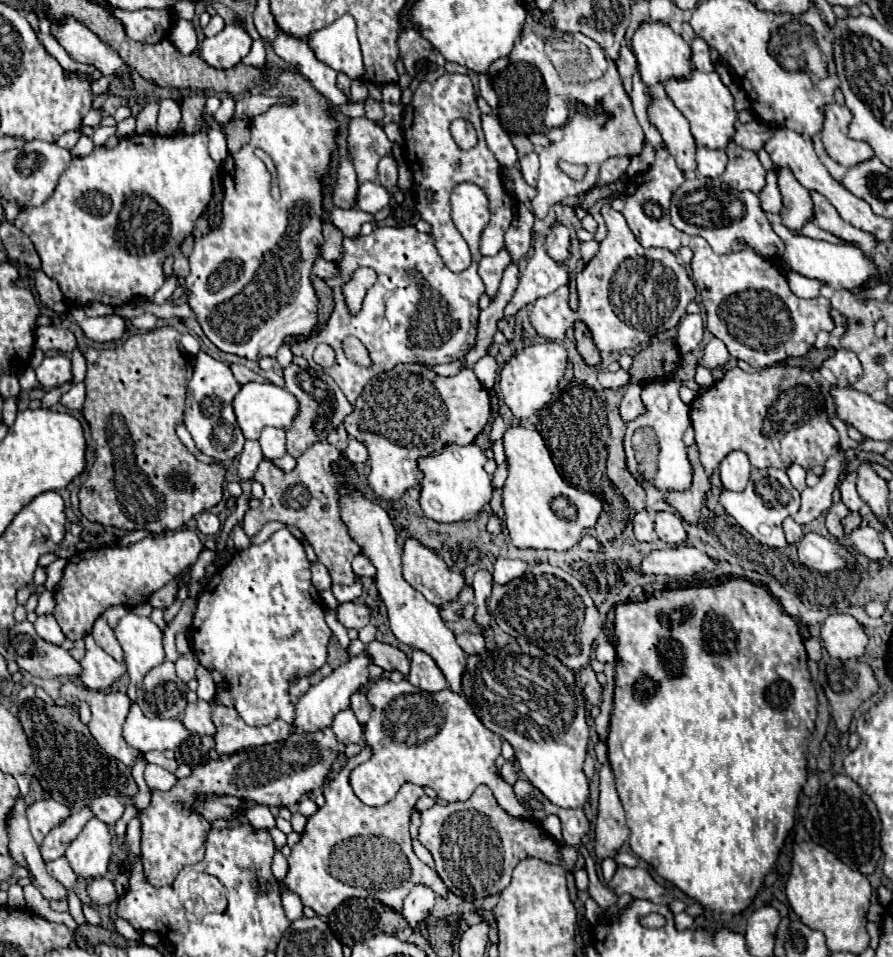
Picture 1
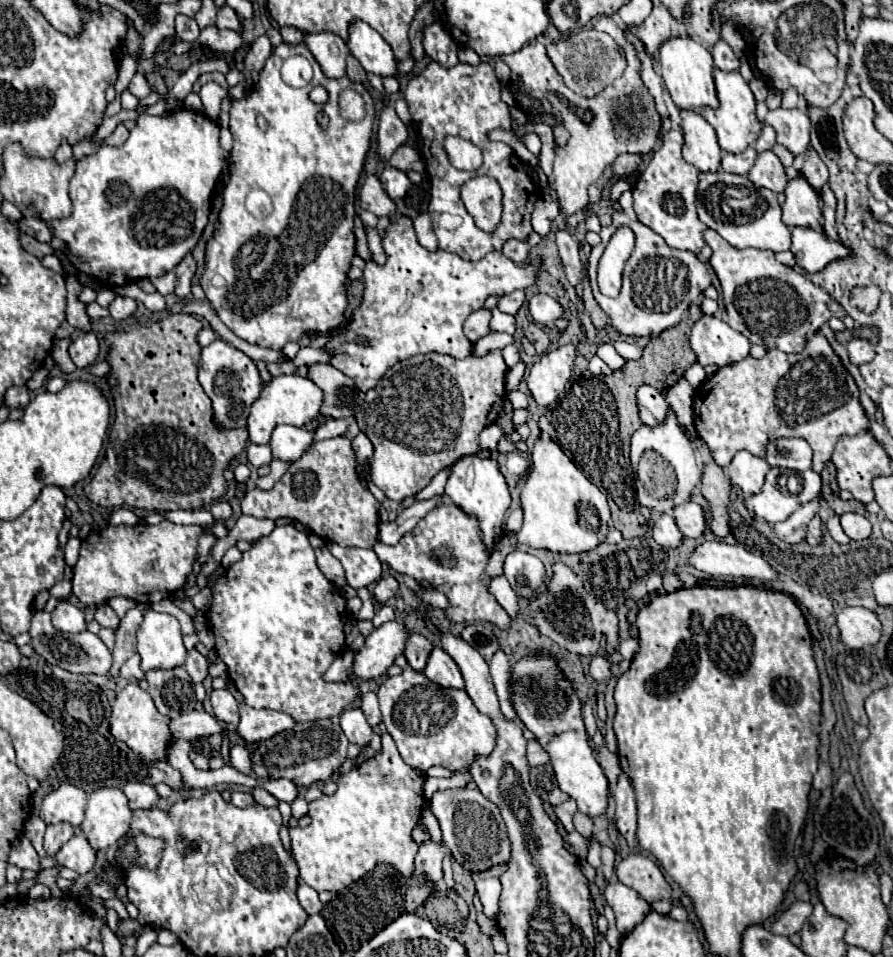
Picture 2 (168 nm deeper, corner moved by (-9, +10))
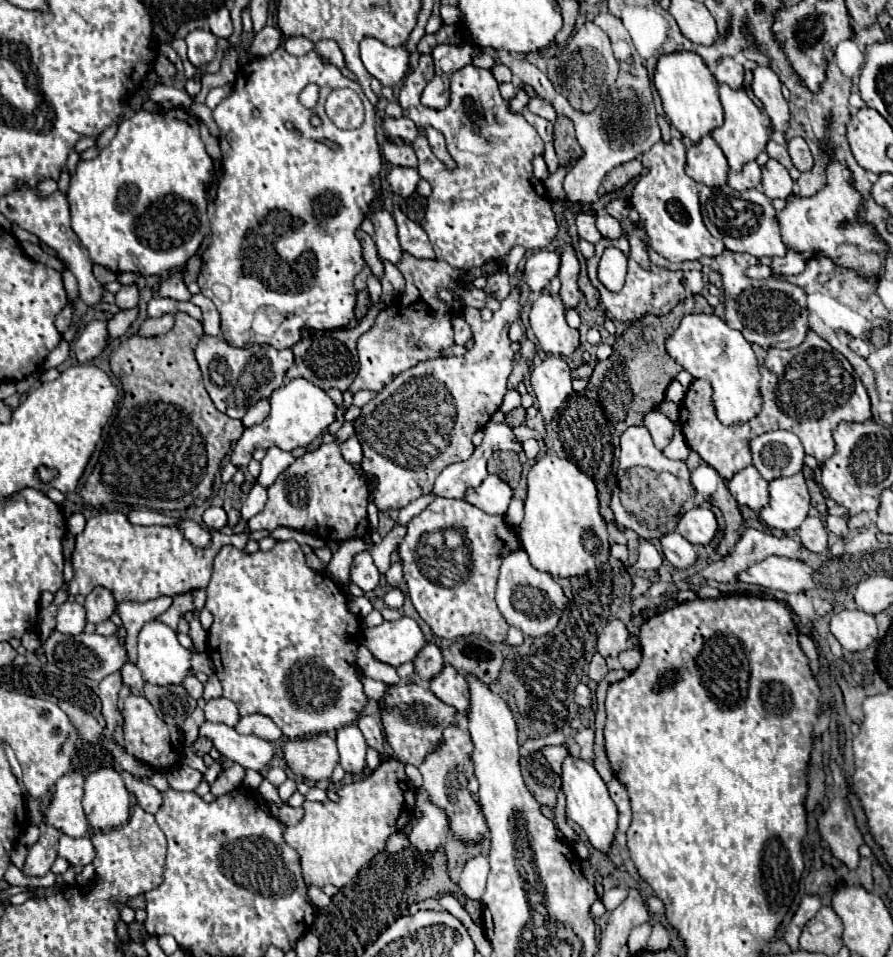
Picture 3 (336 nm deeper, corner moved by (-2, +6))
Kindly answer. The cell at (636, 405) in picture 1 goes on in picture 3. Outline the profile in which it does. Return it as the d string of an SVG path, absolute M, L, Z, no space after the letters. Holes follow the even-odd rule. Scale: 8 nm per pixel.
M650 410L644 416L644 426L648 428L654 444L660 450L664 450L668 446L670 438L672 438L672 430L674 430L672 420L666 418L666 416L662 416L662 412L658 412L658 410Z

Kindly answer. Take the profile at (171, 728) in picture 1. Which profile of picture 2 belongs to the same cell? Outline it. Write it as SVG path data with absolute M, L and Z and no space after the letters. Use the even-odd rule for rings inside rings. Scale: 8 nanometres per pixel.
M185 712L185 716L179 716L171 720L169 724L173 736L183 738L183 740L195 740L201 736L211 736L211 734L223 734L229 736L231 740L237 740L237 732L231 728L227 730L215 716L207 712Z

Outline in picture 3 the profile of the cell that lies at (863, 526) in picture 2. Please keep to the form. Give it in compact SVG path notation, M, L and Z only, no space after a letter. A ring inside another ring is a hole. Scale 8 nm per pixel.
M826 516L826 528L830 532L834 532L836 536L840 538L846 538L850 534L850 528L848 528L848 522L840 516Z

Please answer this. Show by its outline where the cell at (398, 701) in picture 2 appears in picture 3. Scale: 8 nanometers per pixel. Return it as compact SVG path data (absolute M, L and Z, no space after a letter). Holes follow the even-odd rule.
M398 682L386 690L380 704L382 726L386 742L394 750L394 756L402 764L420 766L422 760L442 744L442 732L448 726L458 726L458 710L438 700L430 690L422 688L416 682Z

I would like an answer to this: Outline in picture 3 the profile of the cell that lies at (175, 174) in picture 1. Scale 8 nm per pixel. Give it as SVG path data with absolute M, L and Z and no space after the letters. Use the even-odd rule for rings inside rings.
M172 108L168 112L136 112L132 118L126 118L120 122L118 134L114 136L114 140L100 150L100 154L92 160L80 160L76 170L70 176L70 188L66 192L68 202L70 202L70 214L72 214L72 230L76 232L76 236L80 238L82 246L88 250L90 258L94 264L100 264L112 272L134 272L134 274L142 274L142 276L162 276L174 268L180 268L188 262L190 256L196 254L204 234L202 234L202 218L206 218L206 186L210 182L210 174L212 174L212 160L206 154L204 142L200 138L200 122L196 116L192 116L186 110L180 108Z

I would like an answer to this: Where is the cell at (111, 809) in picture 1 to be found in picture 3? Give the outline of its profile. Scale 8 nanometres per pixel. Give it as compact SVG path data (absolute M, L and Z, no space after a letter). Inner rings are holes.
M128 772L122 774L124 778L124 784L126 784L126 790L136 798L136 804L144 810L144 812L150 812L154 814L160 806L162 806L162 794L146 780L138 780L134 776L130 776Z

